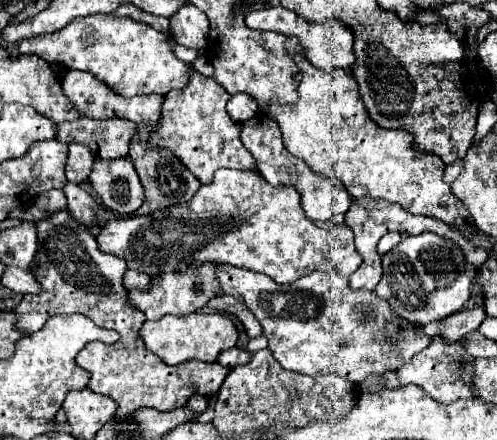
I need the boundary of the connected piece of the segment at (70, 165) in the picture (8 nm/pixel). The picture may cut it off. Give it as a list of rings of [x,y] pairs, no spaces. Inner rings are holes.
[[[68,144],[68,160],[66,160],[66,178],[70,182],[84,182],[88,180],[88,174],[92,170],[94,156],[88,148],[88,144]]]

